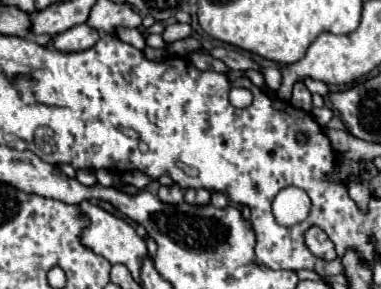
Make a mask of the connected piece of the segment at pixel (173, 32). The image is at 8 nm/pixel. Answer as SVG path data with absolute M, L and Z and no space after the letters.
M172 23L164 29L162 37L164 37L166 43L172 43L172 41L178 41L178 39L190 37L190 31L192 31L192 27L188 23Z

